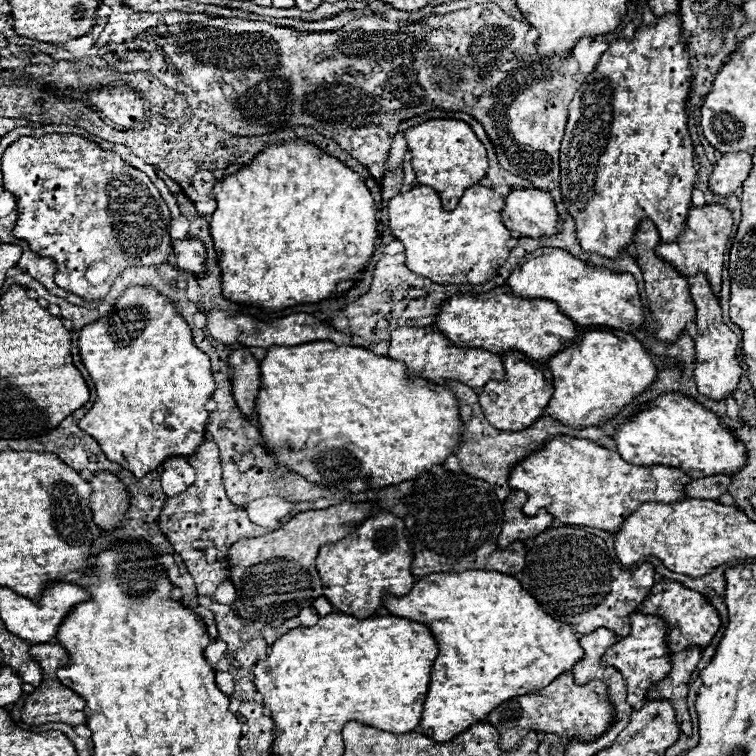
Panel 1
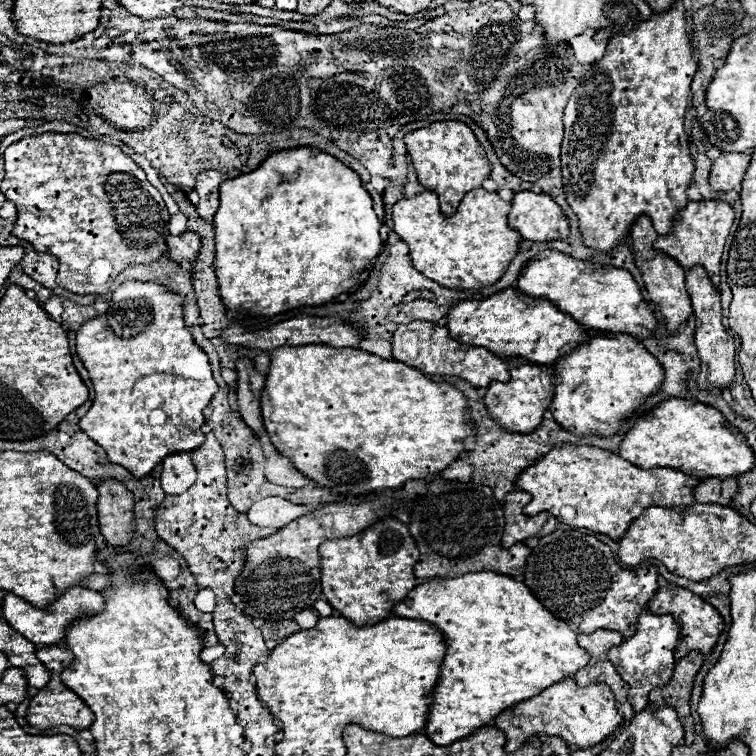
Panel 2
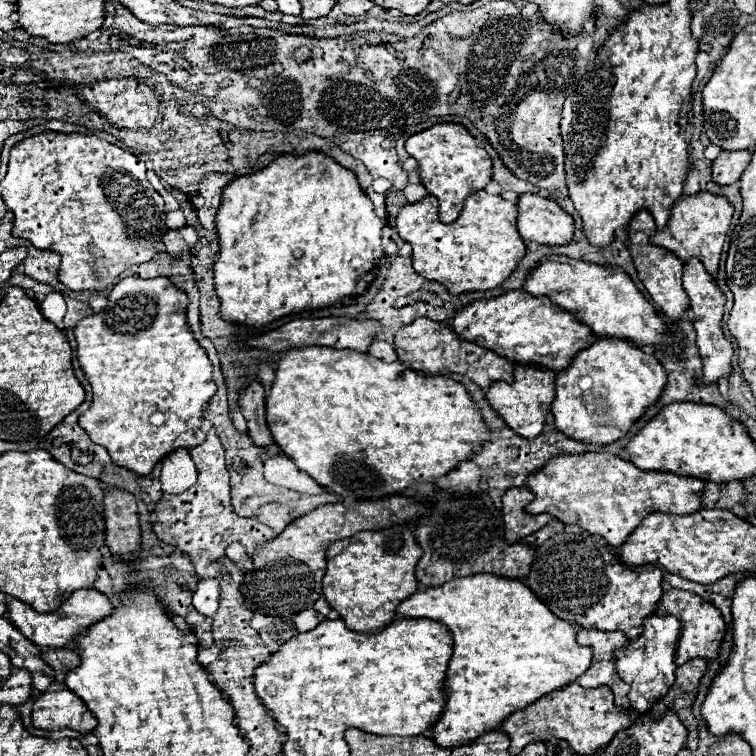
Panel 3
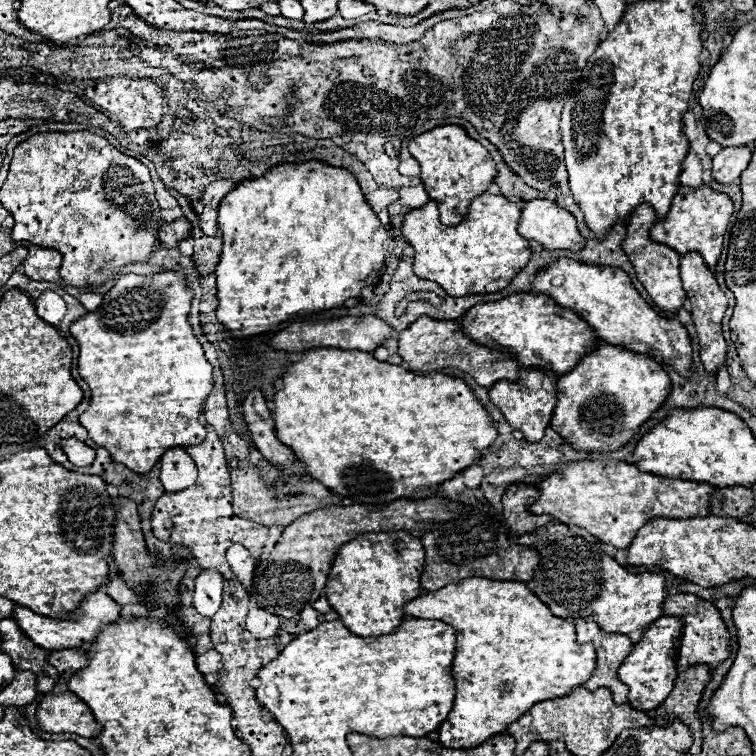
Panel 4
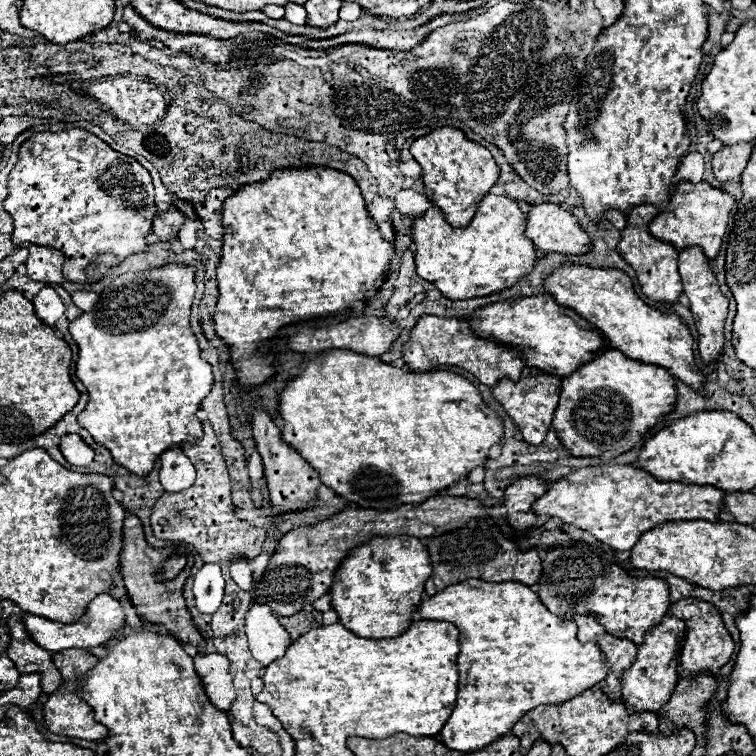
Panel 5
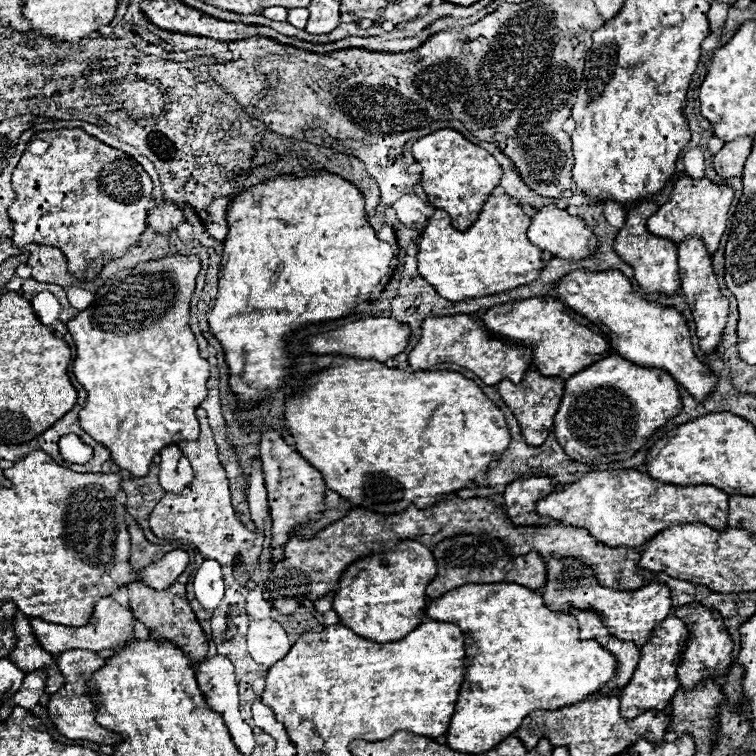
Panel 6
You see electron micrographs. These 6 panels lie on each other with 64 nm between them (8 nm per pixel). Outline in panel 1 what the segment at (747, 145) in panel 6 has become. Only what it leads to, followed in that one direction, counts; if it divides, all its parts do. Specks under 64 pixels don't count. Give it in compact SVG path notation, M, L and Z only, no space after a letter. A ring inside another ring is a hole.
M746 152L724 154L714 166L714 172L710 174L710 190L716 196L736 194L742 188L742 182L748 178L750 168L752 168L750 154Z

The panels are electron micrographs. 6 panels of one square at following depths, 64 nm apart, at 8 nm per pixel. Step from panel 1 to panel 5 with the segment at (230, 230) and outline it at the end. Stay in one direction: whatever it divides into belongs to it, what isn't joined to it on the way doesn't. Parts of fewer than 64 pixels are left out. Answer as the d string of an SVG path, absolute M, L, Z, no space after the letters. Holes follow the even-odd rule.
M312 166L312 168L284 168L284 170L274 170L270 174L268 180L256 182L256 184L248 184L242 186L238 192L234 192L230 198L226 198L224 206L222 206L222 226L224 226L224 246L222 246L222 258L218 264L218 304L216 304L216 312L214 312L214 326L216 326L216 334L230 346L230 356L234 362L234 368L238 370L238 382L242 388L250 388L256 384L266 382L272 374L274 374L274 366L272 366L272 358L268 358L268 352L264 348L268 348L270 338L276 336L276 332L292 322L304 320L304 318L318 318L318 316L328 316L328 314L336 314L336 312L344 312L346 308L350 308L348 302L354 300L364 300L364 292L374 288L374 282L384 278L390 266L390 260L394 256L394 246L382 238L374 218L368 214L364 198L360 194L358 184L354 182L352 176L340 172L340 170L332 170L332 168L324 168L324 166Z

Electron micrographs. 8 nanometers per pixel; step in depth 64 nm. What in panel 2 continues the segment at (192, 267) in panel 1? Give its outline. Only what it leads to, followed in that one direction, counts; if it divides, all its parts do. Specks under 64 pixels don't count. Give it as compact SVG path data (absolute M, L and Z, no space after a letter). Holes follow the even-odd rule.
M184 232L182 236L168 236L168 256L182 264L194 264L200 254L200 236L194 232Z

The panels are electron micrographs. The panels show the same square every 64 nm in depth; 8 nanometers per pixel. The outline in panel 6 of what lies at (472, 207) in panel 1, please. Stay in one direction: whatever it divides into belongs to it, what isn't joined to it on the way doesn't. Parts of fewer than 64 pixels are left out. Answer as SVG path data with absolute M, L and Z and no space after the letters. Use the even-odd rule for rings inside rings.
M488 196L486 204L482 206L478 220L466 230L460 232L452 228L450 216L442 210L434 210L428 224L422 228L420 242L418 242L418 272L424 280L428 280L436 292L452 302L462 302L466 298L482 298L496 292L506 292L516 288L516 284L528 284L528 280L536 280L542 262L542 250L534 246L526 238L526 230L530 226L530 216L526 216L518 202L510 196Z

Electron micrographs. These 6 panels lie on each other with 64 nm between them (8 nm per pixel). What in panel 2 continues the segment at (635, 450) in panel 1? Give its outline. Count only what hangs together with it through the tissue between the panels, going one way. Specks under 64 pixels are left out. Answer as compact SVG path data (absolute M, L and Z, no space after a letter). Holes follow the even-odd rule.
M668 398L660 404L656 404L648 416L640 418L640 422L624 434L618 454L628 462L638 464L640 468L656 468L656 466L676 468L694 478L710 478L710 476L736 478L744 472L748 472L748 468L752 468L752 448L748 448L744 436L740 436L738 432L728 428L724 416L720 412L716 412L714 408L708 408L706 404L686 400L686 398Z

